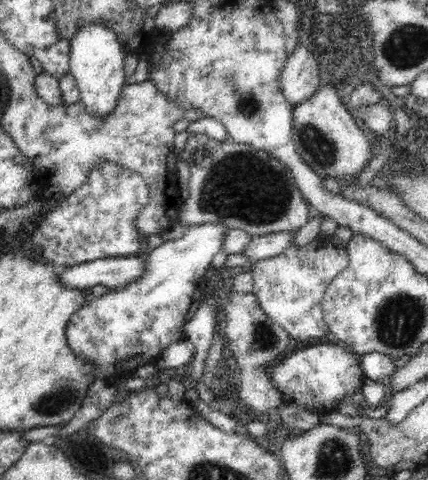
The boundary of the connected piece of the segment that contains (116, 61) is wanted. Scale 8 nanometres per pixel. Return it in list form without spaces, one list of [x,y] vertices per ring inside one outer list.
[[[98,23],[82,25],[69,42],[71,47],[69,73],[74,76],[80,88],[80,101],[91,116],[105,118],[114,111],[125,86],[124,56],[127,52],[125,46],[118,40],[116,32]]]

